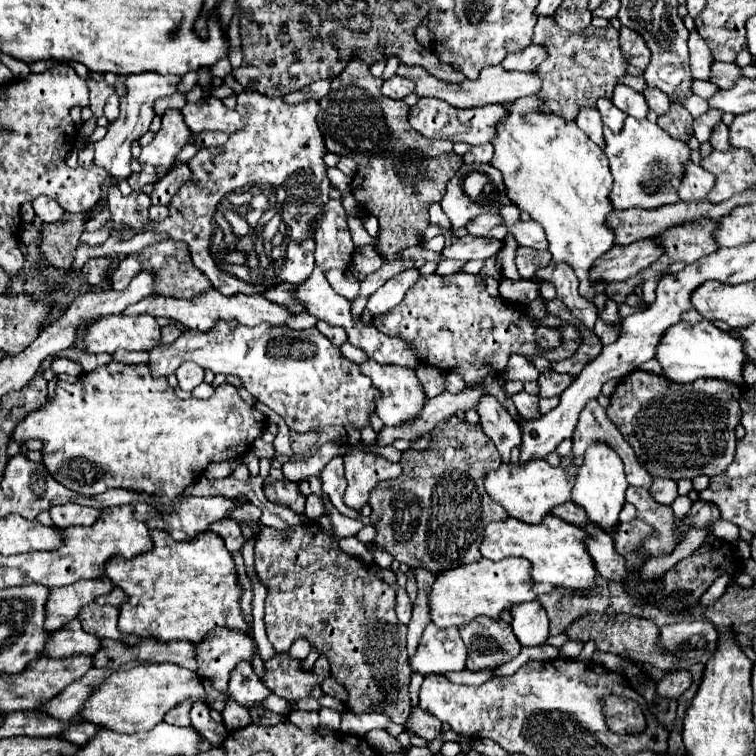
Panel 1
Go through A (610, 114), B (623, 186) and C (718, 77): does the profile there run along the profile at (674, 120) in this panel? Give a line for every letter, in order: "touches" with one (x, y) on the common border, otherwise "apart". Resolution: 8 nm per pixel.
A: apart
B: touches (669, 133)
C: apart

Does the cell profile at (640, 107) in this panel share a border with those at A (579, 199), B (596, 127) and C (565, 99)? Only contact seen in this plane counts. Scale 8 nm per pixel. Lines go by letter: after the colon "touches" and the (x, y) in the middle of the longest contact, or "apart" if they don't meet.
A: apart
B: apart
C: touches (613, 90)

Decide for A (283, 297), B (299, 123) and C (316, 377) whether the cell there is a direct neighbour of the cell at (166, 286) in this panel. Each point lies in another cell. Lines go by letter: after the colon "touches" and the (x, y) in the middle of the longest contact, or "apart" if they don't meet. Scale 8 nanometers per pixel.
A: apart
B: touches (192, 260)
C: apart

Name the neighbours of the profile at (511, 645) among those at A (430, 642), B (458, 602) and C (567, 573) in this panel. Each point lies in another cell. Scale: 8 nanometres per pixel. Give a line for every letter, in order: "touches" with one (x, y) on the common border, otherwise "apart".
A: touches (466, 646)
B: touches (480, 616)
C: apart

